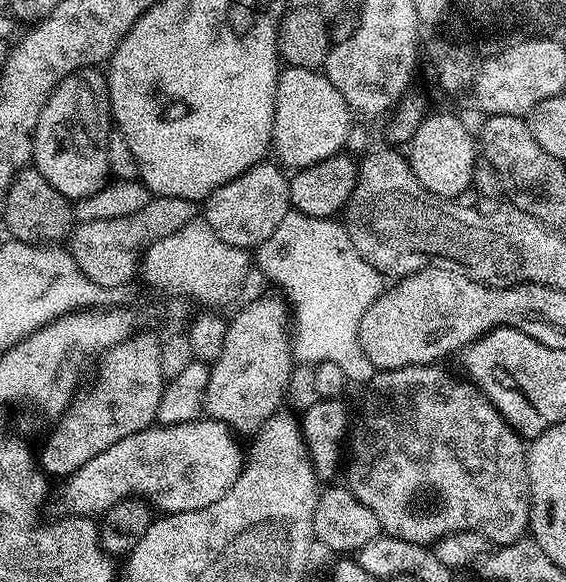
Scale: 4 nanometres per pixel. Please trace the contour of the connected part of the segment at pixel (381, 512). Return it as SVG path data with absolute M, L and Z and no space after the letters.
M430 364L427 366L404 366L403 368L395 368L394 370L377 370L373 377L369 379L367 385L364 387L365 399L361 402L361 415L357 418L351 426L351 440L353 436L353 455L349 458L349 482L347 481L347 489L359 500L359 504L367 504L367 508L371 508L371 512L375 512L375 520L379 520L382 531L391 536L395 536L399 540L411 540L420 546L429 546L437 542L443 536L454 534L455 532L479 532L484 536L486 543L492 544L494 547L510 546L511 543L519 541L520 538L526 537L529 529L529 477L527 476L527 468L525 467L525 456L527 453L526 443L523 441L521 435L516 434L507 424L507 420L501 413L485 399L484 394L473 385L472 382L466 380L464 377L452 374L449 370L444 370L444 365Z

